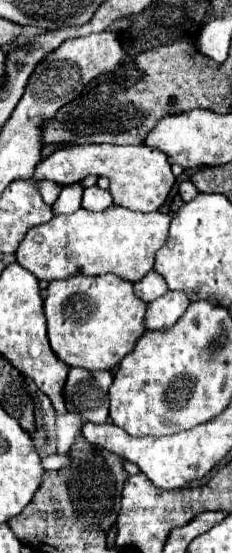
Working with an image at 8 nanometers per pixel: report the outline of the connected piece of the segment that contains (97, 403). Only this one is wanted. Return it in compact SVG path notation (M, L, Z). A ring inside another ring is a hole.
M71 367L63 397L67 411L77 413L83 421L105 423L109 419L109 387L111 371L85 371L81 367Z

